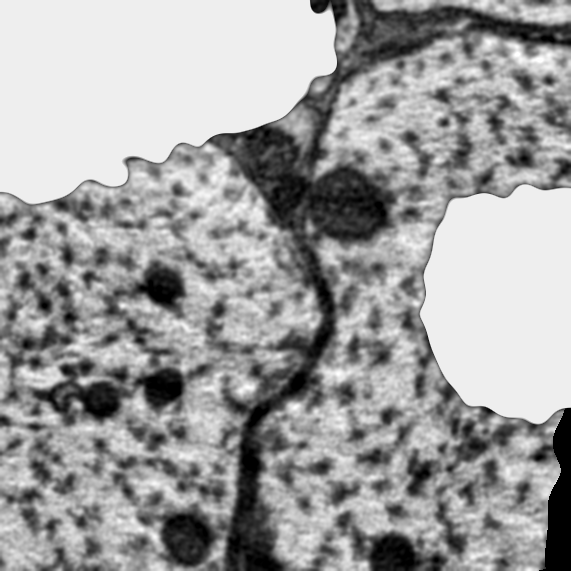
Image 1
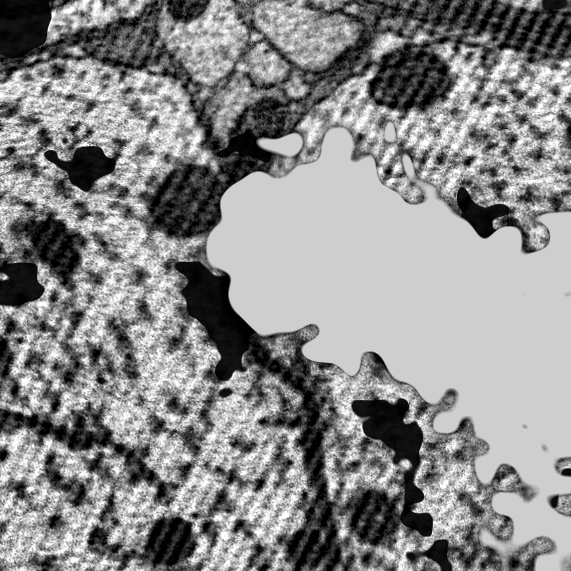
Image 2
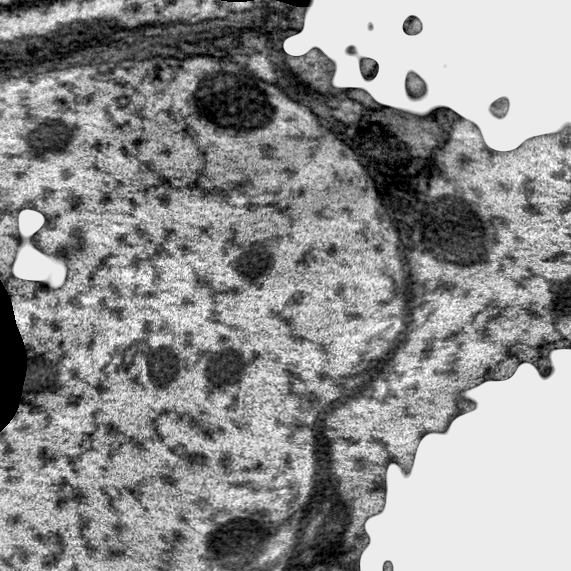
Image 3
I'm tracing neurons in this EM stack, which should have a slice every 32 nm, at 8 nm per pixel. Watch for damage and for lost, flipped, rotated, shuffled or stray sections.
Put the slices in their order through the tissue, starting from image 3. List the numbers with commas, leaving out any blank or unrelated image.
3, 1, 2

